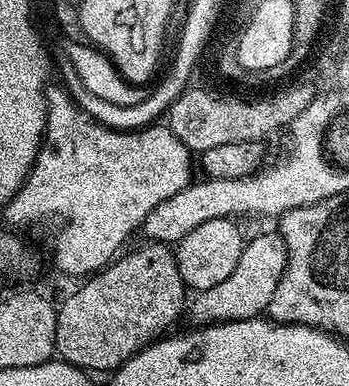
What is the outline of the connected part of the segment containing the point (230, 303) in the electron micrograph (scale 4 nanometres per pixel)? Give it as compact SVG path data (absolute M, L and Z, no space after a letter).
M281 235L258 236L247 243L240 254L240 262L224 282L197 293L192 300L195 321L206 324L223 324L226 320L253 320L261 317L272 302L272 294L286 269L286 246Z

